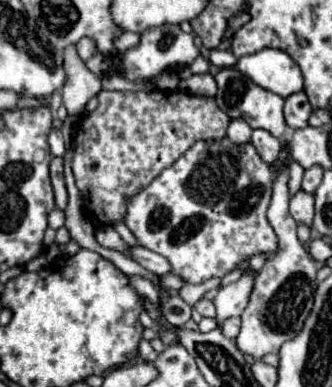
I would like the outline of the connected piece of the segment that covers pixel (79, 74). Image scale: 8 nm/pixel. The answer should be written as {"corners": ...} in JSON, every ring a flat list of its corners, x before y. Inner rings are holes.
{"corners":[[73,45,63,51,63,69,65,69,65,83,61,87,63,105,67,107,69,115,83,115,85,103,101,91,101,79,87,69,85,61,79,59]]}

